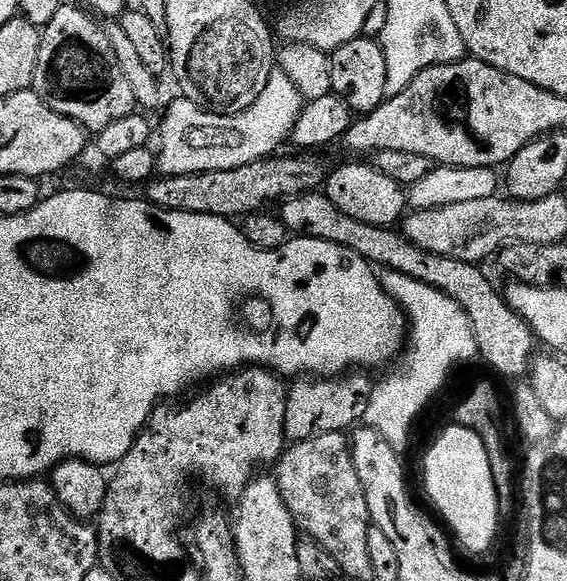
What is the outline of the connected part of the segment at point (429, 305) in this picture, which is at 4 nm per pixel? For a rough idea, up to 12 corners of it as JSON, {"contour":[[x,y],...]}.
{"contour":[[409,275],[380,277],[410,326],[409,364],[374,387],[364,427],[408,453],[453,368],[477,360],[466,312]]}

